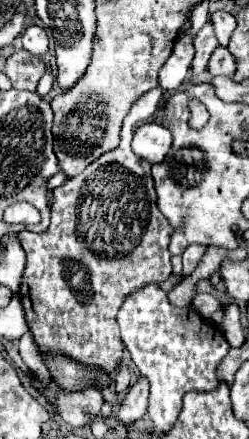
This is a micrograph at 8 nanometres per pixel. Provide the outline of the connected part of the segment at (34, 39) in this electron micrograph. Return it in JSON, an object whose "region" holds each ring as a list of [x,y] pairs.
{"region":[[[30,25],[24,33],[22,33],[22,45],[26,51],[30,51],[32,55],[44,55],[48,51],[48,37],[46,31],[38,25]]]}

